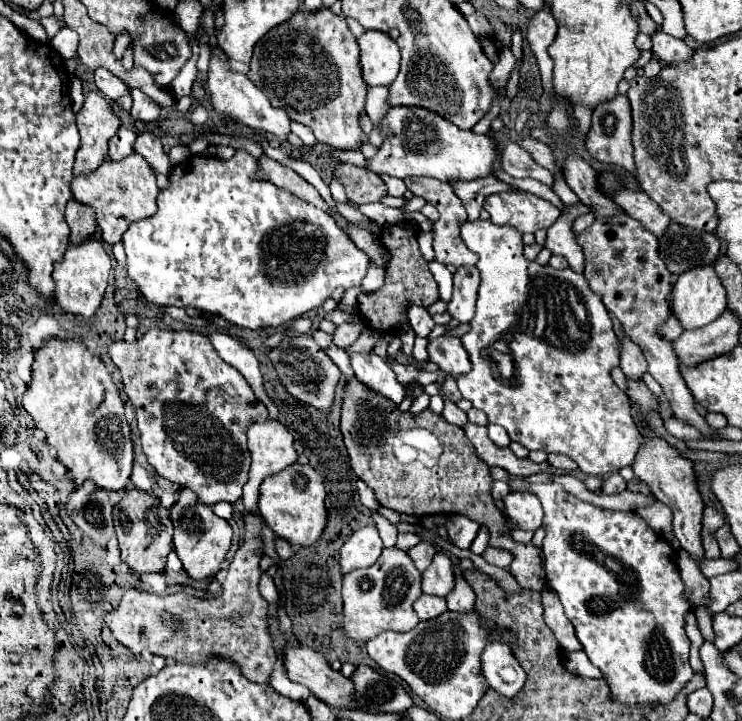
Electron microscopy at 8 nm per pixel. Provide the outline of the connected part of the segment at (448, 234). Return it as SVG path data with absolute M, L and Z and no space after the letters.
M406 177L404 183L414 195L420 195L428 203L434 203L434 207L440 211L440 219L434 223L434 253L436 253L436 261L440 261L444 265L454 265L454 267L476 265L478 263L478 255L474 251L466 249L466 245L462 245L462 239L460 239L460 223L468 219L466 217L466 209L462 205L462 201L454 195L450 185L442 183L438 179L428 179L428 177Z

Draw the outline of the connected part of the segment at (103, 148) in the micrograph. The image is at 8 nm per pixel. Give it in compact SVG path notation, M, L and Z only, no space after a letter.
M90 91L86 95L76 121L82 143L76 153L74 175L86 175L102 165L108 155L108 141L118 133L122 123L112 105L98 91Z

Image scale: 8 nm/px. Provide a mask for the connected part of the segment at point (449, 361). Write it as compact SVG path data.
M440 335L432 341L428 341L428 353L434 363L440 365L446 373L452 373L456 377L468 373L472 369L470 357L462 345L460 337L450 337L450 335Z

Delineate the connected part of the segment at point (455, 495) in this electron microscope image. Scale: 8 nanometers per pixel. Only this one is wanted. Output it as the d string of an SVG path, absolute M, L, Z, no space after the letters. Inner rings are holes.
M352 377L344 385L344 401L342 401L342 417L340 417L340 431L344 435L344 445L350 455L350 465L354 473L374 489L376 499L382 507L394 509L398 513L410 513L410 515L434 515L434 513L460 513L466 515L478 523L488 525L490 529L490 545L510 549L514 553L514 561L510 565L510 573L520 583L522 589L534 589L542 591L546 585L546 573L544 573L541 548L536 545L524 545L512 539L512 531L506 529L504 513L500 513L494 507L494 499L490 497L490 469L482 459L476 455L474 445L468 441L462 427L456 427L448 423L442 415L434 413L432 409L424 409L418 415L412 415L410 411L400 411L398 405L386 401L386 397L378 397L372 389L366 389L362 381ZM415 427L424 427L432 431L444 445L444 453L436 461L434 467L420 467L420 461L416 461L416 449L406 447L409 450L409 458L413 458L412 465L400 463L392 453L392 437L398 433L398 429L405 429L404 433Z

